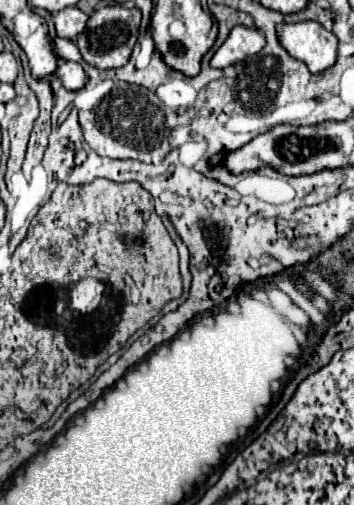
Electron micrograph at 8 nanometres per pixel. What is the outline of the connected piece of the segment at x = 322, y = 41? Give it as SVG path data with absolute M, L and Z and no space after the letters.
M304 20L294 24L278 24L276 34L282 48L286 48L292 58L304 62L314 74L336 62L338 40L320 22Z

